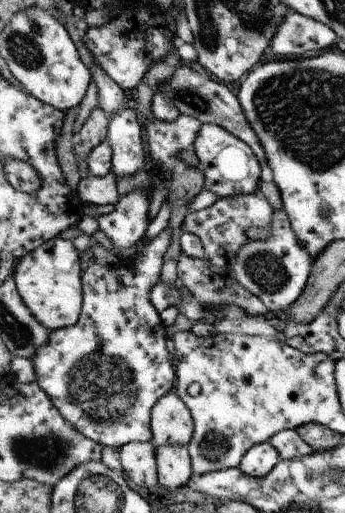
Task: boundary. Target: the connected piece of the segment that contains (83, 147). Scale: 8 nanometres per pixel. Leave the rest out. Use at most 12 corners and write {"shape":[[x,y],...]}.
{"shape":[[96,107],[72,143],[74,155],[88,160],[108,138],[109,118]]}

